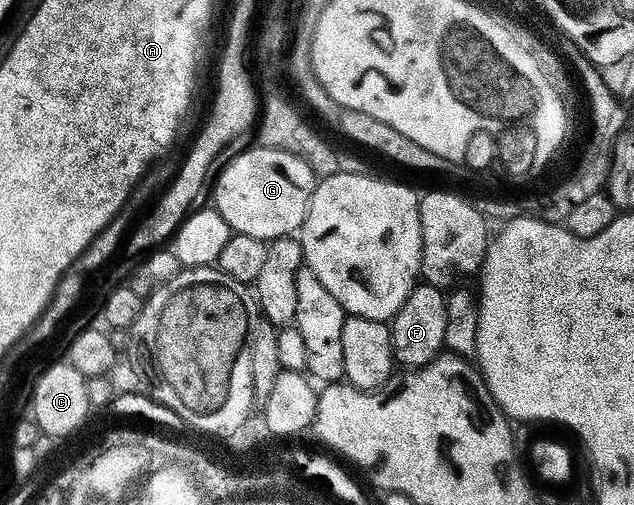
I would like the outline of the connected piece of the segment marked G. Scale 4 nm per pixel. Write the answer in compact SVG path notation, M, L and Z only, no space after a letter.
M263 146L240 152L220 172L211 203L235 234L250 234L265 242L291 236L306 218L314 187L312 167L282 148Z

